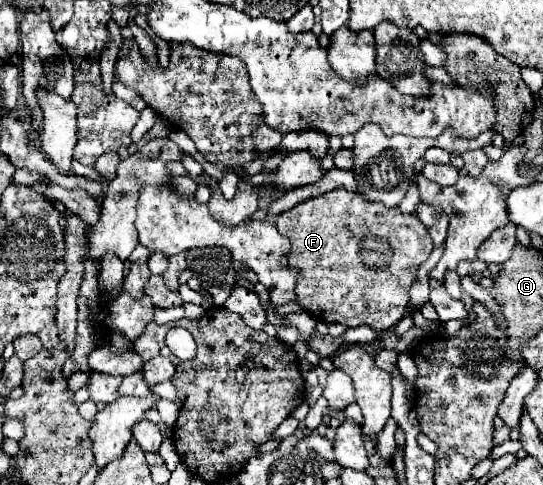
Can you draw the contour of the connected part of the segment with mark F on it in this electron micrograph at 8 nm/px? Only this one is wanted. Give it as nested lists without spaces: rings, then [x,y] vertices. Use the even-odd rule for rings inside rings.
[[[345,188],[279,214],[277,230],[291,240],[291,266],[301,270],[297,296],[305,310],[319,322],[339,322],[347,328],[365,324],[375,332],[393,328],[405,316],[415,272],[433,250],[419,218],[367,202]]]

